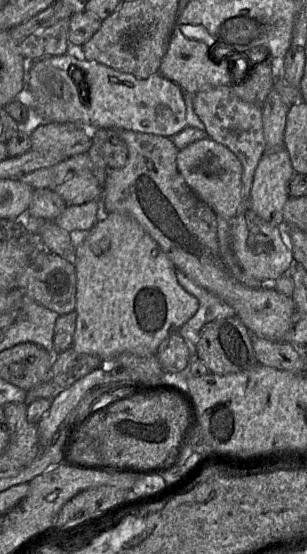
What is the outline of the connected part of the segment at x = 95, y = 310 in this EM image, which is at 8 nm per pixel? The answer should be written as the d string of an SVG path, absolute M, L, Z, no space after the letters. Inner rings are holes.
M107 213L104 219L98 220L85 235L77 238L73 263L76 270L76 328L72 348L78 353L98 355L108 364L120 353L129 352L138 356L155 355L161 342L172 332L178 331L198 310L199 302L195 296L185 290L177 280L176 268L157 242L131 217L121 213Z

